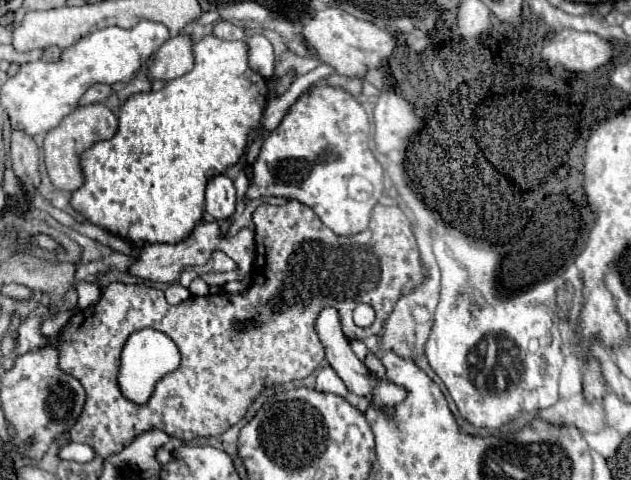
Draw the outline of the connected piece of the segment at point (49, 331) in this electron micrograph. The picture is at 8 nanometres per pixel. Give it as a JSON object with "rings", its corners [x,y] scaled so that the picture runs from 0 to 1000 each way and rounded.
{"rings":[[[101,648],[101,652],[92,652],[89,660],[70,669],[70,673],[67,673],[67,694],[70,694],[70,702],[73,702],[73,706],[92,702],[92,694],[101,685],[101,677],[111,669],[114,656],[117,656],[114,648]]]}

